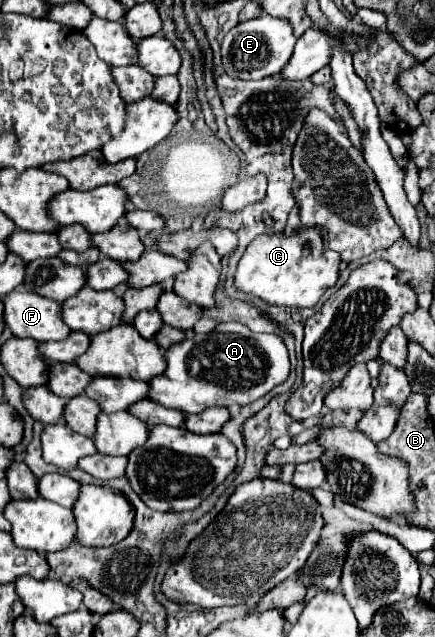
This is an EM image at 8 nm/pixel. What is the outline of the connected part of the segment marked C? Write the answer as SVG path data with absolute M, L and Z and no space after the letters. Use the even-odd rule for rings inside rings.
M301 228L293 234L257 236L245 250L235 272L235 288L275 306L313 308L327 288L339 278L339 254L323 252L323 242L315 228Z

